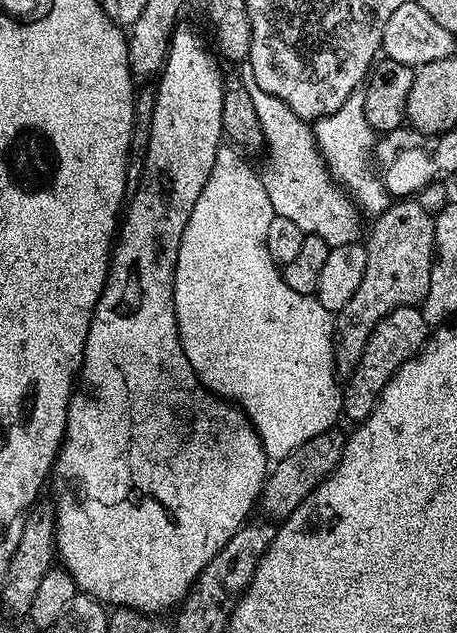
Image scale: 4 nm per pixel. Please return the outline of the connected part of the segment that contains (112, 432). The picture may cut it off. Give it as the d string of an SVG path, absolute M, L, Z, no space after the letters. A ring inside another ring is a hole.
M185 26L175 28L170 35L170 49L166 55L166 62L156 80L154 94L156 110L152 110L152 134L148 138L144 174L137 181L138 189L135 192L133 189L129 197L128 207L125 209L124 219L121 221L120 231L112 248L110 270L106 273L106 285L98 299L94 317L91 318L88 326L88 338L84 342L80 369L81 383L71 395L66 415L66 434L62 438L62 447L58 450L58 459L54 461L52 469L53 479L58 479L58 500L56 499L54 509L54 542L61 567L70 572L77 587L85 595L93 596L95 600L101 600L107 606L135 608L138 612L151 614L166 614L169 608L177 609L181 605L182 599L189 594L200 570L204 570L204 566L208 566L208 562L212 562L212 558L216 558L216 554L224 550L228 538L232 538L232 534L240 531L242 525L251 519L250 511L255 511L268 471L266 451L246 413L241 408L207 392L198 375L192 370L182 349L174 309L174 271L180 250L180 238L184 234L184 226L188 226L188 218L192 218L192 206L196 206L196 198L200 198L200 190L204 190L204 182L208 182L208 174L212 174L218 149L224 144L222 130L224 72L223 69L218 69L219 61L215 53L208 47L207 41L203 40L192 29Z

